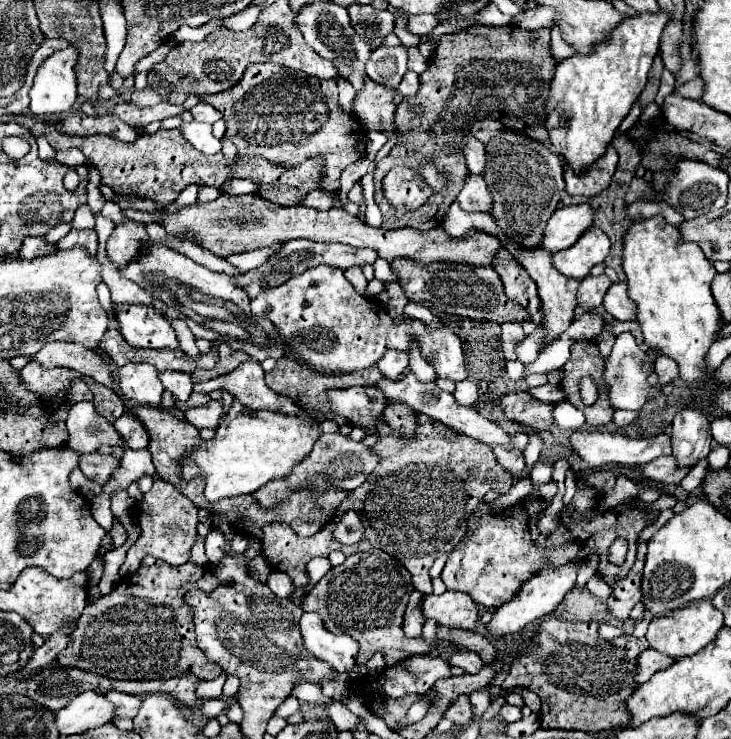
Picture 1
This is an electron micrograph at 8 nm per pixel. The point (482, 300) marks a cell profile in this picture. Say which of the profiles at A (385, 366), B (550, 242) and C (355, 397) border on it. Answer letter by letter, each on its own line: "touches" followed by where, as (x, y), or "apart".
A: apart
B: apart
C: apart

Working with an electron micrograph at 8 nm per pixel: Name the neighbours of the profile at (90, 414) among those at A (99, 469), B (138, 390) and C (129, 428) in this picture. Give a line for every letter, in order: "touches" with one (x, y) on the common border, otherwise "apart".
A: touches (88, 453)
B: apart
C: touches (119, 434)

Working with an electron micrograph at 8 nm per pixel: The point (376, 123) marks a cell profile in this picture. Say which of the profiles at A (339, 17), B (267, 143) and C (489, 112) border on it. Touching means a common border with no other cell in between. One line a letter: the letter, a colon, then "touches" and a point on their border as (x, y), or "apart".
A: touches (363, 87)
B: touches (360, 124)
C: touches (398, 123)

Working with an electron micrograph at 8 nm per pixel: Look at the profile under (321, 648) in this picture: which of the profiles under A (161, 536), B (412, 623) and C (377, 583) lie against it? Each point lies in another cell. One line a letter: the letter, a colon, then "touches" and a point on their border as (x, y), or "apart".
A: apart
B: apart
C: touches (335, 633)

